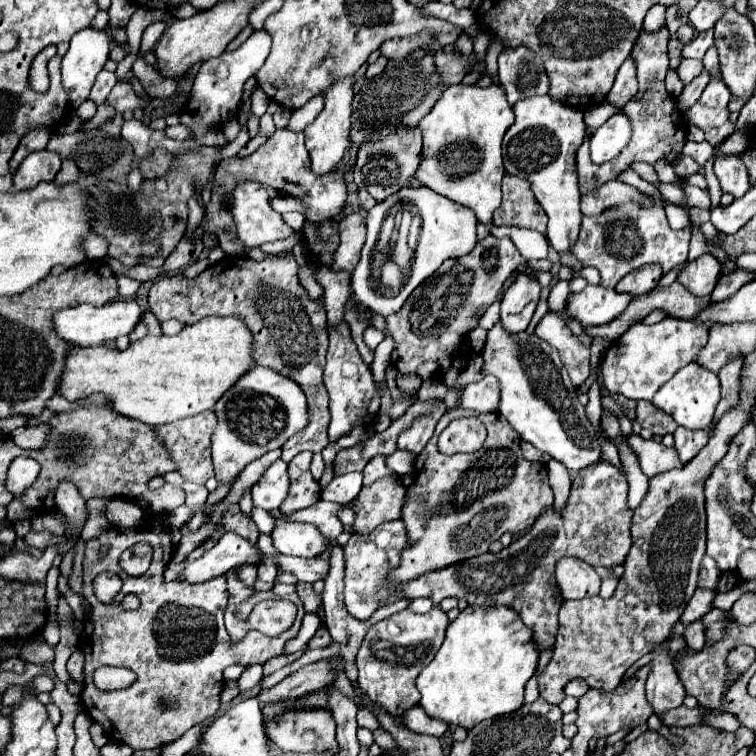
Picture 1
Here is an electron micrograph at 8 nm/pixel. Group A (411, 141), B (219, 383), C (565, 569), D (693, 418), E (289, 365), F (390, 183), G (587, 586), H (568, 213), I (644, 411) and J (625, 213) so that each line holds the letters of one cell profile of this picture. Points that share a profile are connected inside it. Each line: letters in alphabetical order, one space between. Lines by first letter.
A F
B
C G
D
E
H
I
J

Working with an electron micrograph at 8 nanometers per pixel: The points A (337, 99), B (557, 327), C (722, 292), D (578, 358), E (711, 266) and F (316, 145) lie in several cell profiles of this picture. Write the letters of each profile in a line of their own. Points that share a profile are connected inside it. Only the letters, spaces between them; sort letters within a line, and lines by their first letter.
A F
B D
C
E

